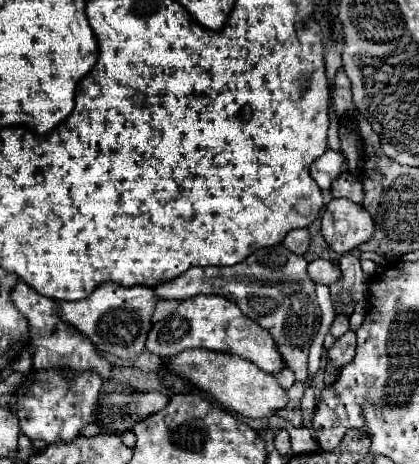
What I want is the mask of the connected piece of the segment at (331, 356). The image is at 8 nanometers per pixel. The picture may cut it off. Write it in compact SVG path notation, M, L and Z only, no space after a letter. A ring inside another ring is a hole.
M347 331L341 335L331 349L327 349L327 363L341 369L355 355L355 331Z

